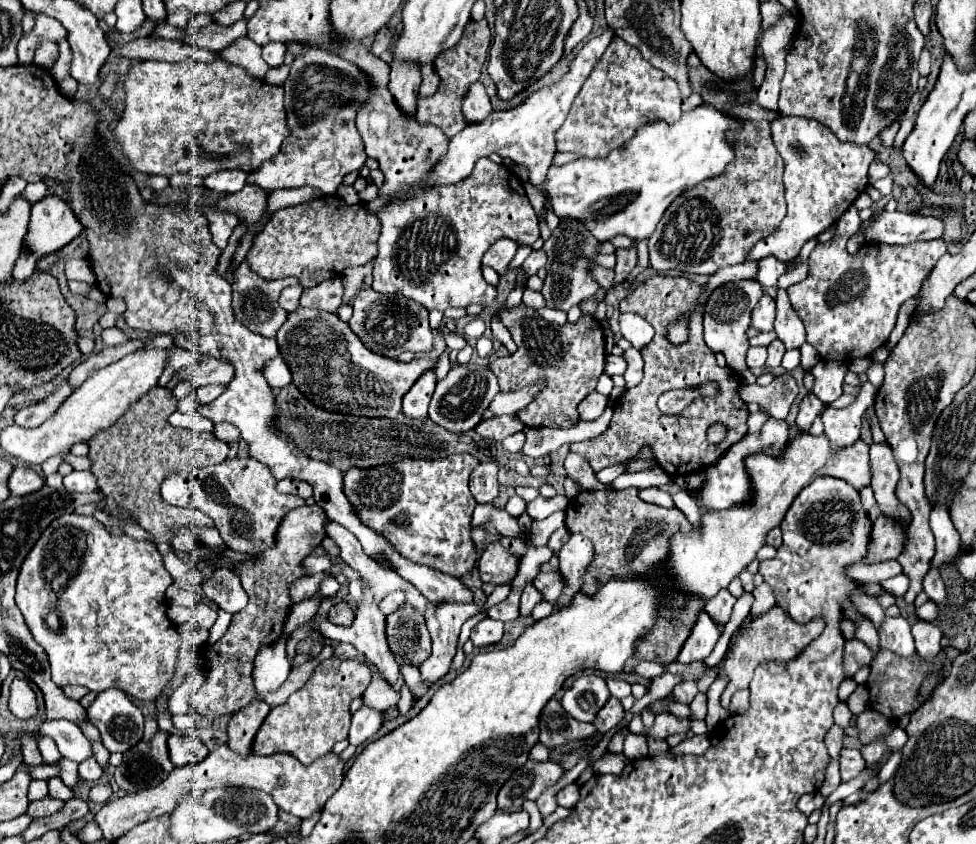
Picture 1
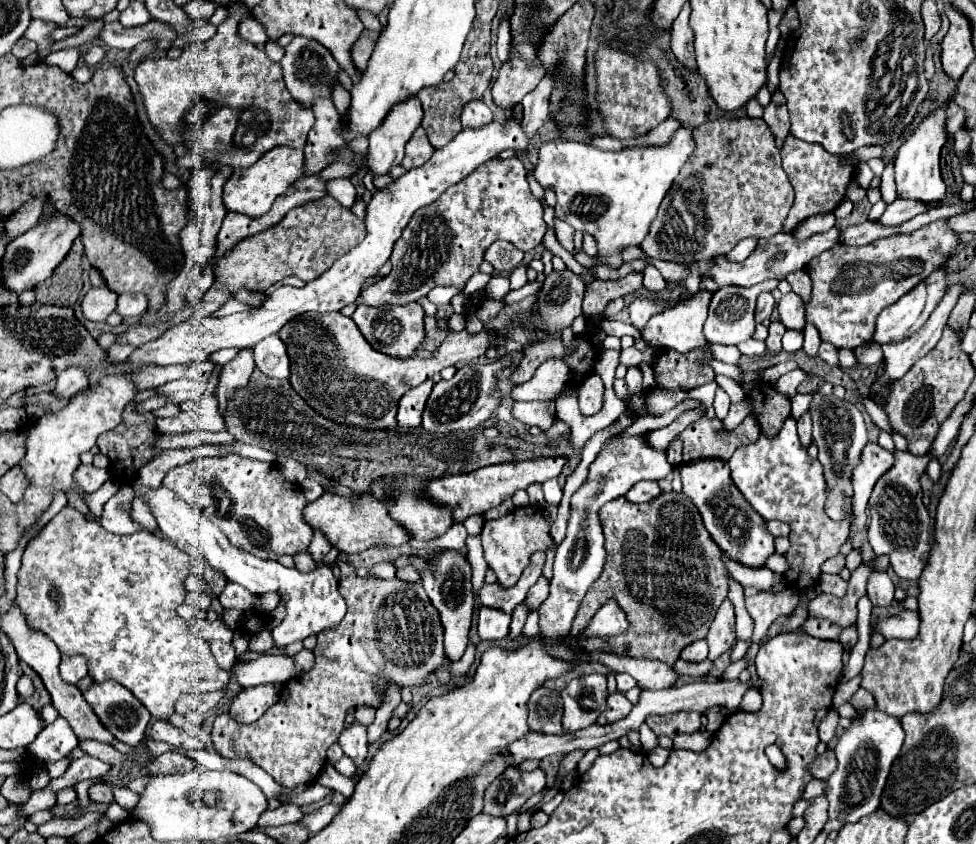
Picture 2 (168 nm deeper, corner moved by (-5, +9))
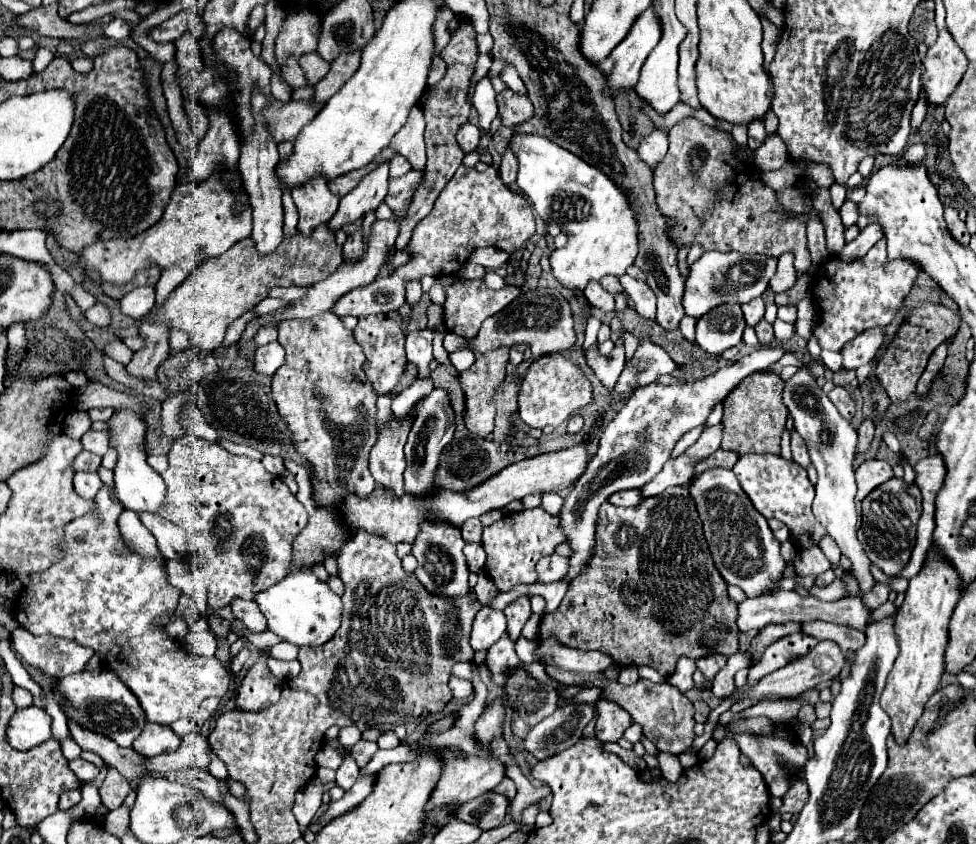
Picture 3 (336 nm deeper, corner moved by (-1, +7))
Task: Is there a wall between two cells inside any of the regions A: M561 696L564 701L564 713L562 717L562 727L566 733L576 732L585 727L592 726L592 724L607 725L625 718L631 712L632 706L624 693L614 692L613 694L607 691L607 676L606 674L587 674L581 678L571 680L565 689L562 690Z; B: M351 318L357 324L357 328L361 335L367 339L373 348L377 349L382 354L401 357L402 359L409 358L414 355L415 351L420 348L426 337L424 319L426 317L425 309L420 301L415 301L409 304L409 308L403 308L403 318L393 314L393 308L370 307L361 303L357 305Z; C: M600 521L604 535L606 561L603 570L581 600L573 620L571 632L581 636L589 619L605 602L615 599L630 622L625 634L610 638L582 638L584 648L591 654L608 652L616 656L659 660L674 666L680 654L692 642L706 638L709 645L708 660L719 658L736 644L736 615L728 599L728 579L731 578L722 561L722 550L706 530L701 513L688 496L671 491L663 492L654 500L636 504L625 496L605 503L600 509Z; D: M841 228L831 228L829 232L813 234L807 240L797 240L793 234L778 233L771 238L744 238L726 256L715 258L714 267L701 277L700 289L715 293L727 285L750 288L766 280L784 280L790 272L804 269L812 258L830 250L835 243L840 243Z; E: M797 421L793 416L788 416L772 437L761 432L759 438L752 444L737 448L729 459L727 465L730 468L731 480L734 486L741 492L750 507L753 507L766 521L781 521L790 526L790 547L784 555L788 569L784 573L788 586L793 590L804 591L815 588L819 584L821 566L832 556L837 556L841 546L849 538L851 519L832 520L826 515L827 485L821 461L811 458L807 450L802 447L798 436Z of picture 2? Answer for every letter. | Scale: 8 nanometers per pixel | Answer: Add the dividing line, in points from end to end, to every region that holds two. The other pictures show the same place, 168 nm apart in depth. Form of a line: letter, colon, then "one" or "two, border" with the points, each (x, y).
A: two, border (609, 693), (606, 696), (604, 710), (596, 718), (596, 722)
B: one
C: two, border (727, 599), (717, 608), (714, 618), (708, 627), (706, 637)
D: two, border (760, 239), (752, 252), (744, 260), (728, 260), (724, 257)
E: one

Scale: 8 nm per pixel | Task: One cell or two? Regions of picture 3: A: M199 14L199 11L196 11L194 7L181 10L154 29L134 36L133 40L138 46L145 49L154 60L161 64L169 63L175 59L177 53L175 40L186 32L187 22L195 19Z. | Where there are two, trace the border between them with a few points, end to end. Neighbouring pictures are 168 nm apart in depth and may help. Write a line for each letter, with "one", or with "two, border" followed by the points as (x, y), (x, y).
A: two, border (148, 31), (147, 33), (154, 41), (171, 41), (173, 43)

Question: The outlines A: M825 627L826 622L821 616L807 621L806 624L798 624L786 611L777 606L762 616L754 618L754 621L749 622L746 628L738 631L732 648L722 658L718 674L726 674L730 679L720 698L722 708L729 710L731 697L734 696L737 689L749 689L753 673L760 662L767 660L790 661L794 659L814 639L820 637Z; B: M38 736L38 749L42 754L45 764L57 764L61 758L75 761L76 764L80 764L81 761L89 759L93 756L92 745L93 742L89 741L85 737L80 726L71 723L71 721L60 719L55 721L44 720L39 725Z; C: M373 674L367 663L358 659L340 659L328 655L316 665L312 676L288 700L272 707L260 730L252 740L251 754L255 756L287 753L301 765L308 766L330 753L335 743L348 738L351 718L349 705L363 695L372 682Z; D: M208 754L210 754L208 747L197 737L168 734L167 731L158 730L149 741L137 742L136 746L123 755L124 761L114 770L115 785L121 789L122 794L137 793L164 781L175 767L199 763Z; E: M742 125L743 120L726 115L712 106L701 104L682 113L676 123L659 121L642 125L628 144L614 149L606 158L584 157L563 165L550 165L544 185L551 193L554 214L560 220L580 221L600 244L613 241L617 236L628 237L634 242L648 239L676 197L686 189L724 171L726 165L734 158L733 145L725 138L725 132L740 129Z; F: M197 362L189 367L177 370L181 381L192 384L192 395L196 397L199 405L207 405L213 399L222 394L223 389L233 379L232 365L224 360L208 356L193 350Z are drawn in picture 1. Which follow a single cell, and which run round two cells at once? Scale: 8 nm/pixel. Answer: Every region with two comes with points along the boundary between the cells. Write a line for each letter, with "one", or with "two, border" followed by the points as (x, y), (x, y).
A: one
B: two, border (39, 734), (47, 734), (63, 757)
C: one
D: two, border (169, 734), (166, 741), (167, 752), (169, 759), (175, 766)
E: one
F: two, border (225, 385), (206, 384), (193, 388)

